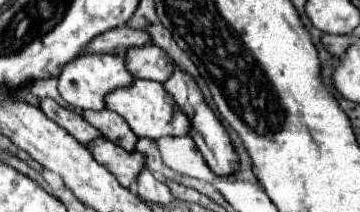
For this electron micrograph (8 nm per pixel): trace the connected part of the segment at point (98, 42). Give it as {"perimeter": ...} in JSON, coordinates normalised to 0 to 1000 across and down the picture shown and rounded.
{"perimeter":[[[333,123],[322,142],[300,142],[300,160],[278,160],[278,179],[256,189],[256,217],[233,245],[278,245],[278,255],[344,255],[361,226],[406,217],[422,198],[422,170],[406,142],[378,142],[361,123]]]}

